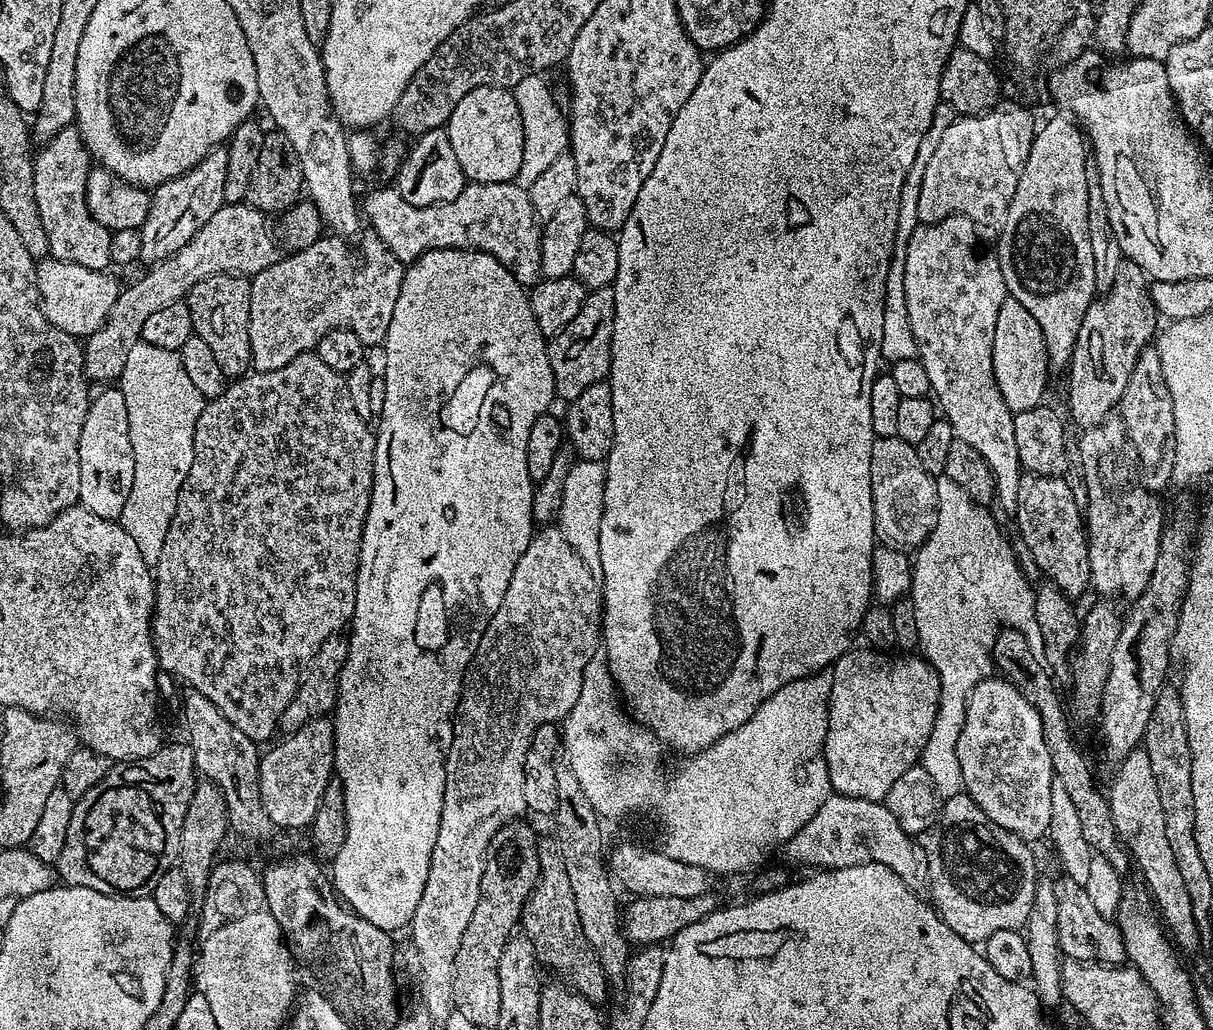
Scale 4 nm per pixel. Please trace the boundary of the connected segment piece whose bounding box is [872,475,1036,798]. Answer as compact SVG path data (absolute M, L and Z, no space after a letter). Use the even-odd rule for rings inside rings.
M945 475L937 477L935 492L938 494L938 522L926 542L915 549L916 561L913 562L912 568L908 565L908 560L904 557L907 555L903 551L877 547L872 553L872 586L877 601L895 602L907 593L904 591L912 584L910 599L914 606L914 622L918 622L919 651L936 672L940 683L940 701L936 707L934 726L930 730L930 738L926 738L919 767L924 768L926 774L930 774L930 782L934 782L937 797L947 798L961 795L964 787L962 769L958 762L958 738L963 719L966 718L968 696L980 680L985 678L987 668L993 667L992 647L996 634L1001 631L1002 625L1008 622L1003 620L1010 619L1015 608L1035 609L1036 597L1033 585L1028 585L1028 580L1016 561L1017 549L999 532L994 518Z

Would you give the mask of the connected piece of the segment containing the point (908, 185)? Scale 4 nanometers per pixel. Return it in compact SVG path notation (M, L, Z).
M941 103L935 110L934 118L931 120L931 128L923 135L922 143L918 146L918 155L910 168L909 174L902 186L902 194L899 195L898 208L898 230L895 232L894 250L890 258L890 270L886 274L886 298L882 310L882 346L880 355L885 361L895 362L898 360L915 360L916 343L914 342L914 330L910 330L910 314L906 314L906 250L908 249L909 238L916 231L918 220L918 199L922 186L922 176L925 174L926 164L934 154L938 141L947 126L955 120L956 113L948 104Z

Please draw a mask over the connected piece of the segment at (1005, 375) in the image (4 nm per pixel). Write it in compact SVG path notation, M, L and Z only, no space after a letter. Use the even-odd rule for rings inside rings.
M1008 297L998 310L997 325L994 326L994 347L991 350L995 381L1007 408L1013 412L1034 409L1043 403L1050 365L1046 354L1045 335L1038 322L1017 299Z

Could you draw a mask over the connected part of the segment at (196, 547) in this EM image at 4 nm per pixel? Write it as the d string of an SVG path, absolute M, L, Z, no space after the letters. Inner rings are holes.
M310 351L298 354L298 358L286 362L286 366L278 366L278 370L270 370L269 372L253 371L251 374L245 374L233 379L225 387L222 395L205 403L202 414L194 426L194 462L190 466L190 474L186 474L186 482L182 482L182 490L178 494L178 506L174 510L174 518L170 522L170 530L166 530L166 546L162 546L162 558L154 566L156 606L152 614L152 645L156 647L157 665L163 671L165 668L170 675L177 676L180 680L185 680L188 683L187 687L191 691L206 694L206 698L210 698L210 702L214 702L214 706L218 706L218 710L222 714L226 714L226 718L230 718L230 722L234 722L234 726L238 726L238 730L242 730L242 734L246 734L246 738L251 740L263 742L263 740L269 739L268 741L271 741L273 739L272 734L274 733L275 735L277 733L280 727L280 719L286 710L286 706L290 706L290 702L295 698L304 671L308 669L308 663L314 658L314 654L318 654L318 646L322 646L322 642L326 642L326 638L343 633L349 627L354 614L356 575L358 574L358 562L360 561L362 530L366 522L366 514L372 497L372 483L374 482L376 438L373 429L371 427L368 429L368 423L369 421L365 417L358 414L358 410L354 410L354 401L350 398L347 379L341 373L330 370L330 366L322 363L322 358L318 358L315 351Z

